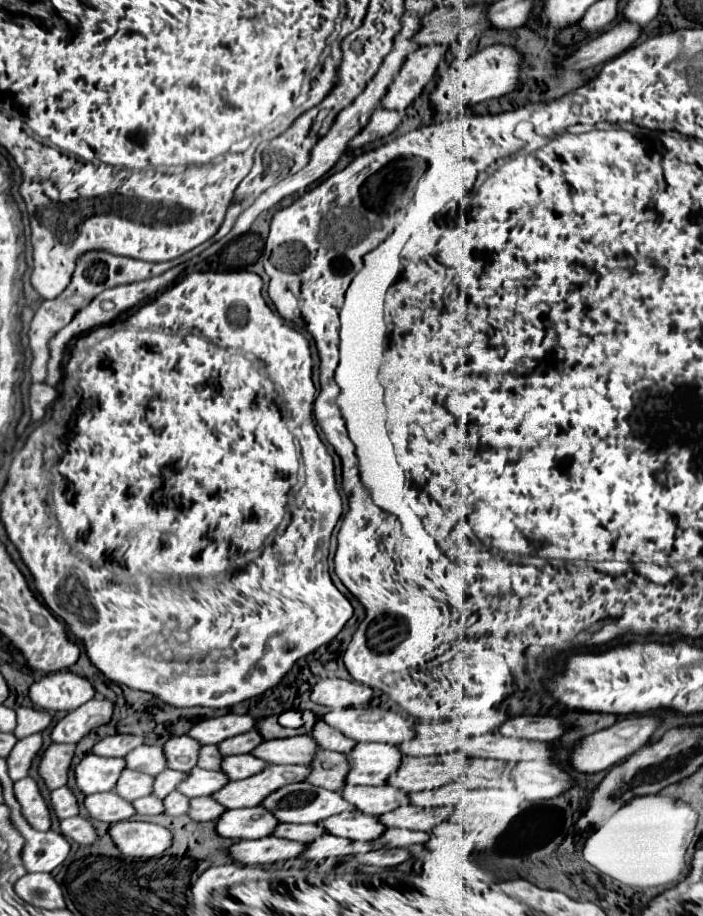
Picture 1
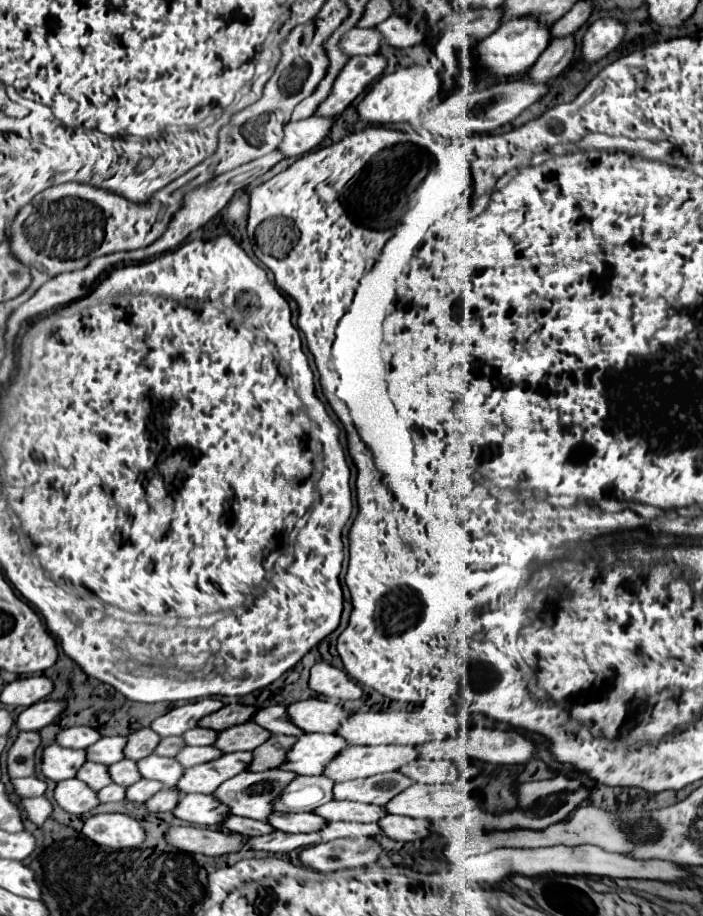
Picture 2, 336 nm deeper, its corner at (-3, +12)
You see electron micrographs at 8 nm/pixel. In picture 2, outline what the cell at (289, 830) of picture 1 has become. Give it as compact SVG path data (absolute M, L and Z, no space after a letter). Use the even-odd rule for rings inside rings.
M230 815L224 823L224 827L228 831L236 831L236 833L244 833L250 837L258 837L258 835L268 835L274 831L274 827L268 821L256 821L256 819L248 819L248 817L236 817Z

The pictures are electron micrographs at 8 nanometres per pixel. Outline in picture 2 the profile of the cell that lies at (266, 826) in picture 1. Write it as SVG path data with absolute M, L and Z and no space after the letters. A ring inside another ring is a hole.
M184 795L174 809L174 815L192 825L222 825L230 815L230 809L220 803L214 795Z

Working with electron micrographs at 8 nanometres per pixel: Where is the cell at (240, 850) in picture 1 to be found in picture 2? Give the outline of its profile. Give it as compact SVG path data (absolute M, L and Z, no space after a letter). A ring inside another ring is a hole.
M172 827L166 833L166 841L180 851L200 853L200 855L226 855L248 849L248 837L240 833L224 833L206 827Z

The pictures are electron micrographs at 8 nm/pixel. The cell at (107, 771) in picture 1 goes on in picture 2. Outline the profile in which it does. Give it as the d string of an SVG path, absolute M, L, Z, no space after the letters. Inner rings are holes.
M58 743L44 749L42 773L52 781L64 781L76 777L78 769L86 763L84 749L68 749Z

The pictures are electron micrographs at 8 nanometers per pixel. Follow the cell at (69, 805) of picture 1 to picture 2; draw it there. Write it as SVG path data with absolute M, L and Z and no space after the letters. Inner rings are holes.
M24 777L24 779L12 779L14 791L20 797L40 797L46 791L46 781L38 777Z

